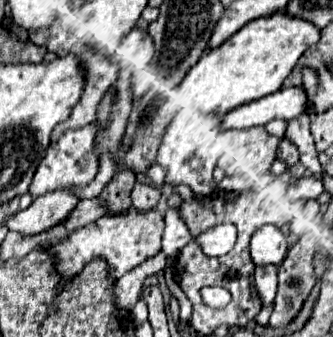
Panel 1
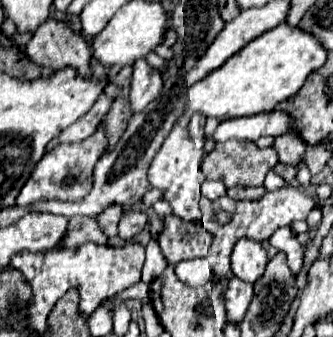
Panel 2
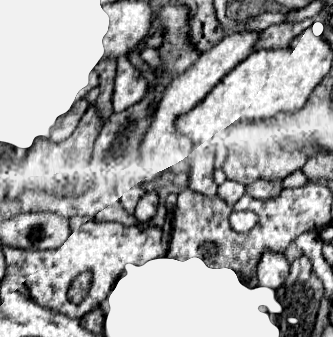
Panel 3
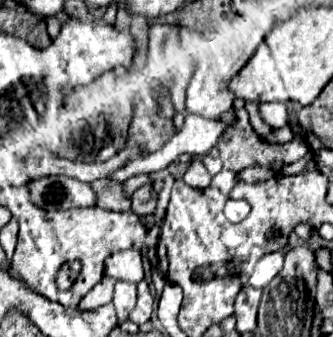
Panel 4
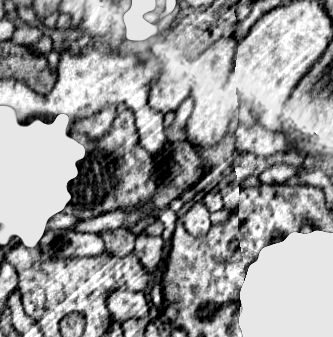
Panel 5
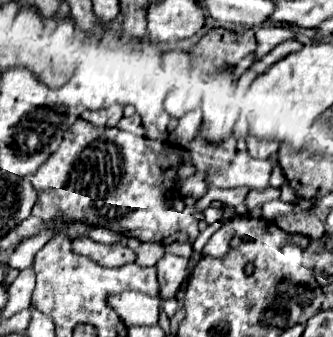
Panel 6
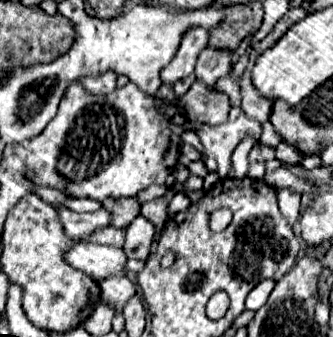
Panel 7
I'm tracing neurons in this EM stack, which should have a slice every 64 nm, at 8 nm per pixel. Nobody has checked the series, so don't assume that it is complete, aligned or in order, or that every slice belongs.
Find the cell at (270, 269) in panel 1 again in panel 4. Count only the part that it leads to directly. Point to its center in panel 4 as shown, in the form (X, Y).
(246, 304)

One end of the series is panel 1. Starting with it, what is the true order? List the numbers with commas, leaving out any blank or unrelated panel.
1, 2, 3, 4, 5, 6, 7

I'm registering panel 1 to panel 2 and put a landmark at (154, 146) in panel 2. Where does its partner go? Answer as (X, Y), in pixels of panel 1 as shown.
(163, 121)

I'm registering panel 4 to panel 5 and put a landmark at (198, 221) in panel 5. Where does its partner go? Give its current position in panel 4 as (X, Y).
(198, 185)

